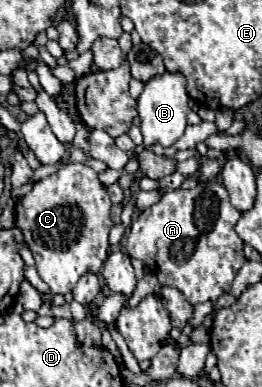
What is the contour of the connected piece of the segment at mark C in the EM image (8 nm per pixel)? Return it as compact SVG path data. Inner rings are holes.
M80 163L62 165L16 203L16 225L24 231L24 239L36 259L36 269L52 293L70 293L84 273L98 273L104 265L110 247L108 233L114 225L110 205L112 201L102 189L98 173Z

